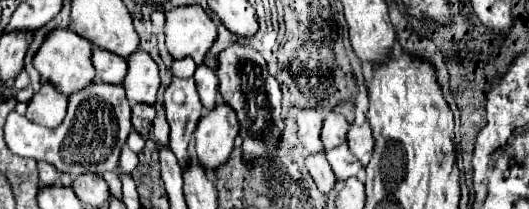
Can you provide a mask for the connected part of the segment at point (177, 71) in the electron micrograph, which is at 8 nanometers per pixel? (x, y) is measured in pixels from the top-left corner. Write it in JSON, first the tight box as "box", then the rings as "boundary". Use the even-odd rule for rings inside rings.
{"box":[172,56,196,78],"boundary":[[[190,56],[172,62],[172,74],[174,74],[174,76],[188,78],[188,76],[194,74],[194,70],[196,70],[196,64],[194,64],[194,60],[190,60]]]}

